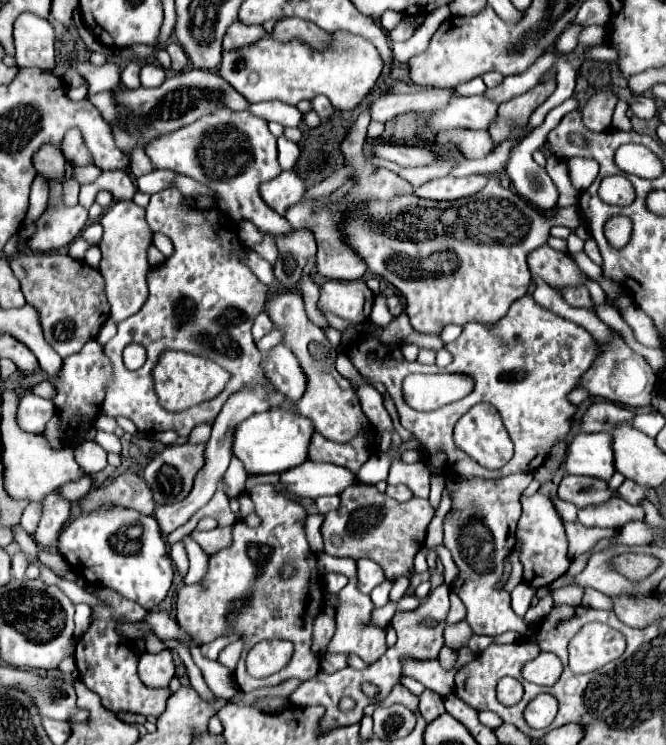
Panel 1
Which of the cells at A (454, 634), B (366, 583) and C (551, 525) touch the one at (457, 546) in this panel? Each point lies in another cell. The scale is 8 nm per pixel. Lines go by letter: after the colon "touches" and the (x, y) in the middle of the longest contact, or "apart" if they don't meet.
A: touches (469, 627)
B: apart
C: touches (517, 521)

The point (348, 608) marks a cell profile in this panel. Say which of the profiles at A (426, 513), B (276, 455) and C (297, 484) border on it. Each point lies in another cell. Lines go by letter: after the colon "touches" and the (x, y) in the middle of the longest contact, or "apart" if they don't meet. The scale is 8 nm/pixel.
A: touches (338, 556)
B: apart
C: apart

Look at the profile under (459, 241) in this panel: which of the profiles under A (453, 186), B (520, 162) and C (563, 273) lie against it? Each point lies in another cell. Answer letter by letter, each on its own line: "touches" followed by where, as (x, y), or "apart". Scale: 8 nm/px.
A: touches (451, 200)
B: touches (529, 202)
C: touches (531, 251)

